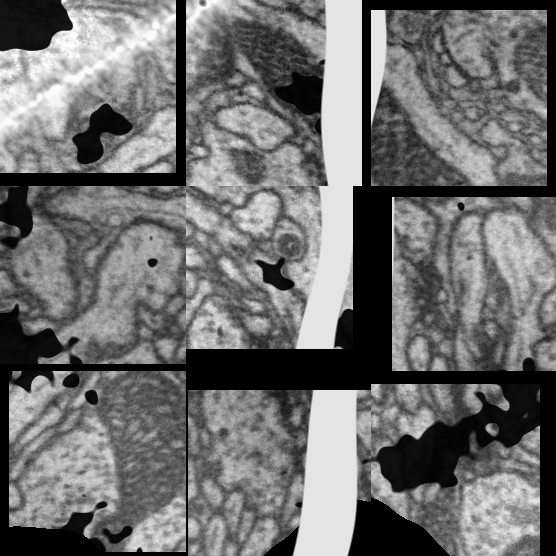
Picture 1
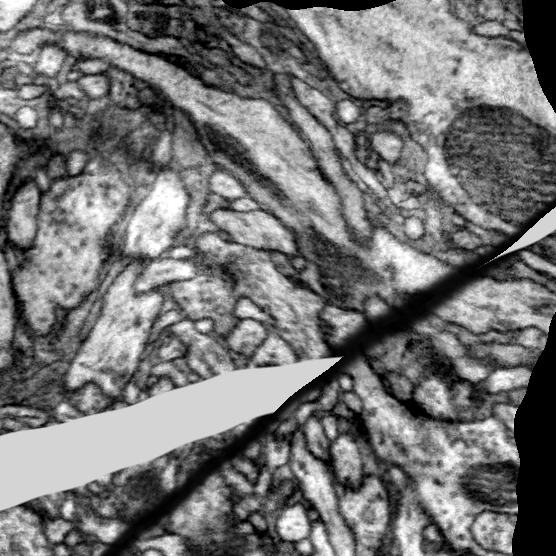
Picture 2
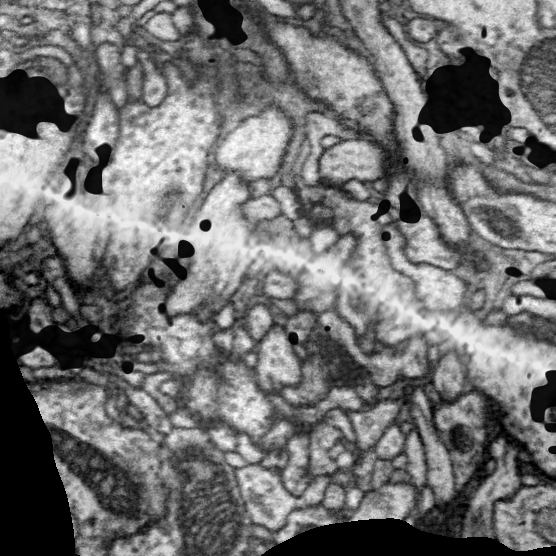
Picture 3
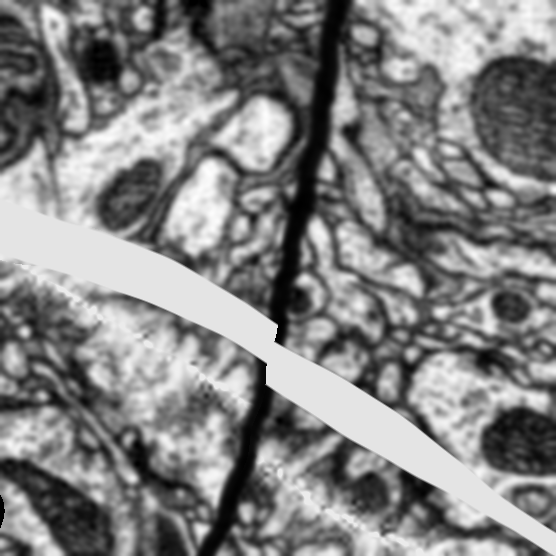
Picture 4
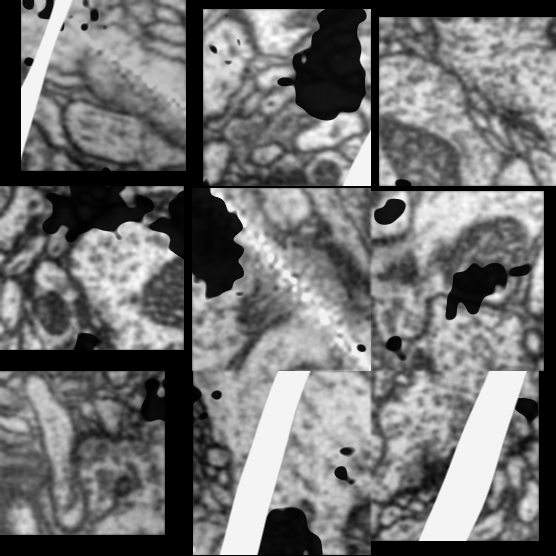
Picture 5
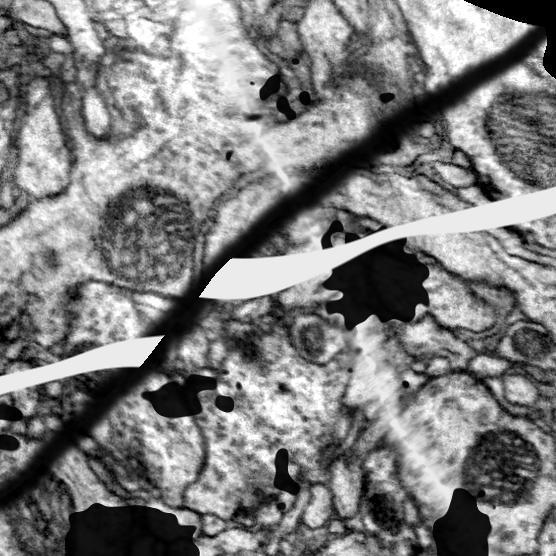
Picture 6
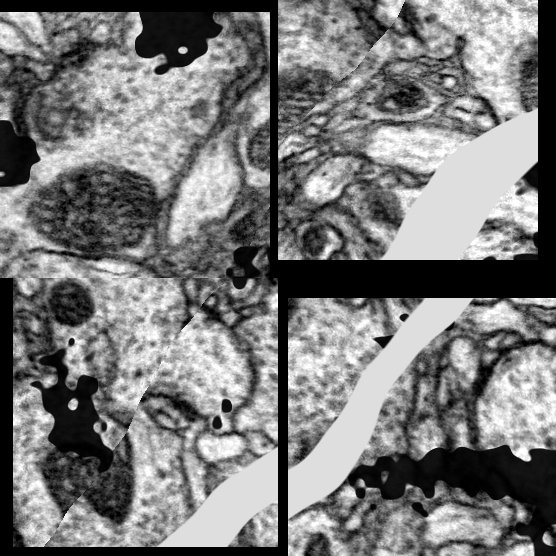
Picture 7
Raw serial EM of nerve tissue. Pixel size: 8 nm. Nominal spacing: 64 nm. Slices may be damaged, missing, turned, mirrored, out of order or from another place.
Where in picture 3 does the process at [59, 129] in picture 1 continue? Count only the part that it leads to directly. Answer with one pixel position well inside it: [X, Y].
[102, 132]

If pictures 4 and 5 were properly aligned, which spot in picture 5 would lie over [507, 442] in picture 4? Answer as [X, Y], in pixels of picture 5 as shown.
[170, 297]

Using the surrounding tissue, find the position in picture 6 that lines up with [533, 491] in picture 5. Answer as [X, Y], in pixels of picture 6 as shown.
[320, 495]

